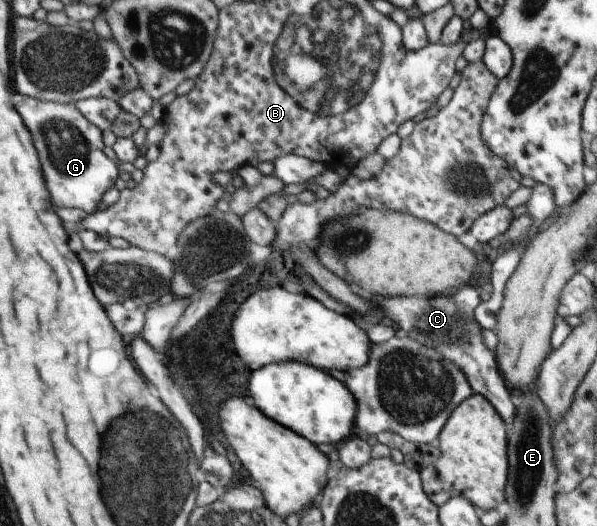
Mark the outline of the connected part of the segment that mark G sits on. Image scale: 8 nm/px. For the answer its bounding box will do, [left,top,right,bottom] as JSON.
[16,98,119,215]

